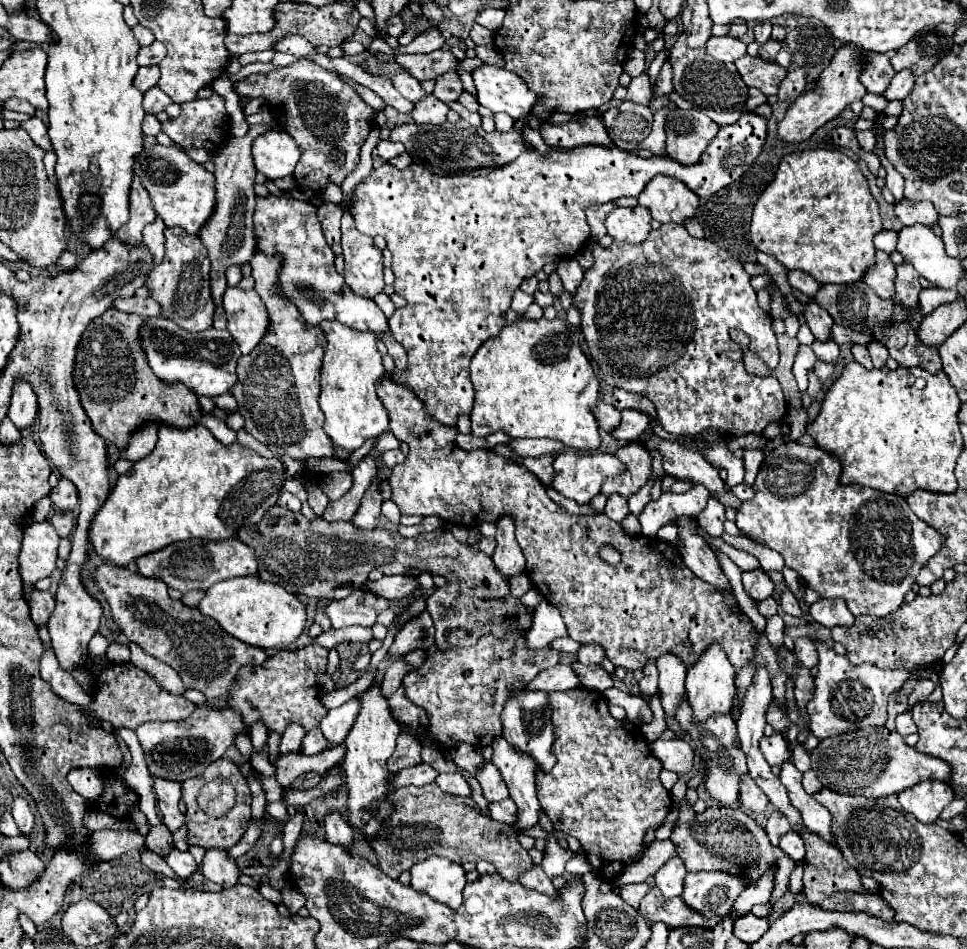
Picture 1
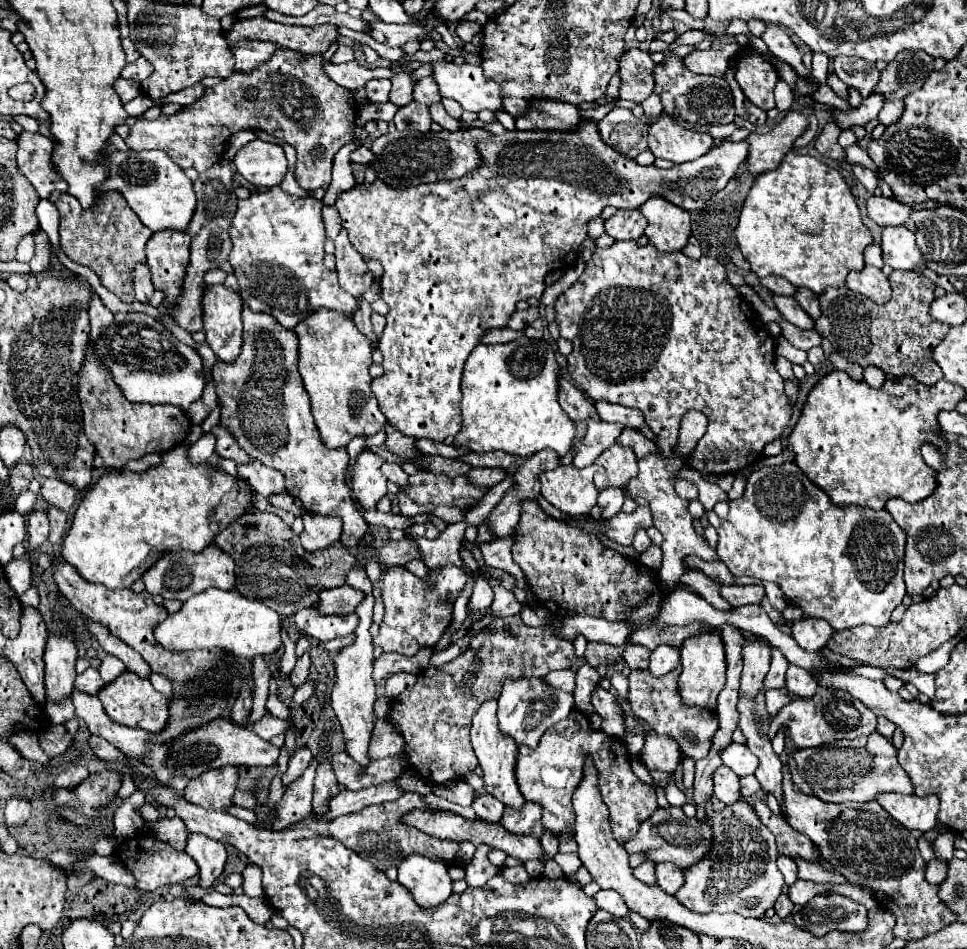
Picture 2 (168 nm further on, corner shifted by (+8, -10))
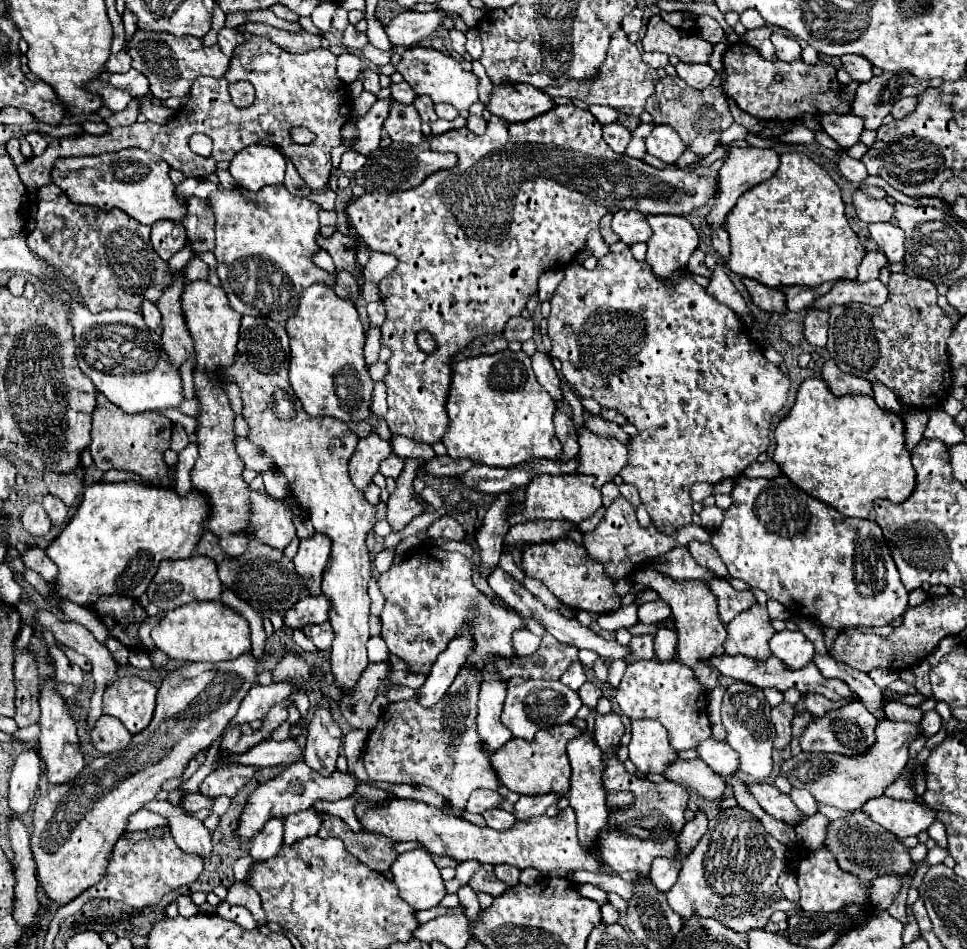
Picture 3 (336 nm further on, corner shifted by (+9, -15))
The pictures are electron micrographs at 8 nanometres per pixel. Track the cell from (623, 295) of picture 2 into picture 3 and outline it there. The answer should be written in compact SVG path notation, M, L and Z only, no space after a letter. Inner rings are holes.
M623 250L619 254L609 252L607 256L603 256L599 260L595 270L587 270L583 264L571 262L565 268L565 276L559 282L559 286L551 298L551 314L547 318L547 336L551 338L551 344L553 344L551 356L561 360L563 378L579 392L581 398L595 398L603 408L619 410L627 418L627 422L631 422L637 428L639 434L633 436L627 444L627 448L629 448L627 466L619 472L619 476L623 478L623 482L633 484L639 490L641 502L645 504L653 524L657 524L667 534L675 532L679 526L685 526L691 522L693 500L689 496L689 490L691 490L689 486L693 486L695 482L721 482L725 478L739 478L743 474L743 470L749 464L753 464L761 452L767 450L771 422L773 422L775 414L785 406L787 392L789 392L789 378L775 364L765 360L761 346L753 342L753 338L749 336L741 318L731 308L717 302L713 296L709 296L705 292L703 286L699 286L691 278L683 276L683 272L677 272L673 278L677 280L677 284L673 284L673 286L659 284L655 280L653 270L649 270L649 264L637 262L633 258L631 250Z

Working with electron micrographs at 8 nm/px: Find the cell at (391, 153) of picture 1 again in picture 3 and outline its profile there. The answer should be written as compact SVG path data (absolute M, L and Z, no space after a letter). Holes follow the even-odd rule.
M347 150L347 152L341 156L339 170L341 170L343 174L353 174L353 172L357 172L359 168L363 168L363 164L365 164L365 156L359 156L357 152Z

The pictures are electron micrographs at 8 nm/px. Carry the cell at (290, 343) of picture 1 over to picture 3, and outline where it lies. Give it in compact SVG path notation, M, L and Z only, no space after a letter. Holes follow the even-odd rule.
M243 316L235 364L225 370L225 376L229 376L241 388L243 418L249 424L249 442L257 444L273 458L277 470L287 476L293 498L299 502L303 512L309 514L313 528L331 540L329 564L323 572L323 596L327 596L327 600L331 602L329 622L333 624L335 632L331 648L331 672L339 690L351 690L361 678L361 672L369 664L365 650L365 644L369 640L369 602L371 602L367 596L367 582L371 580L371 554L367 550L367 536L373 530L373 526L385 518L387 504L379 502L377 506L371 506L365 500L363 492L357 492L357 488L353 488L347 464L357 446L357 434L353 434L347 424L341 424L341 420L331 420L329 416L309 416L303 410L301 402L297 400L287 380L287 360L289 360L289 336L285 328L263 316L259 318Z

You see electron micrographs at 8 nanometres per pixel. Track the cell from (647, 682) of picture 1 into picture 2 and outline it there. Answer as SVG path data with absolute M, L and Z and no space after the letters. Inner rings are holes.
M626 647L624 651L624 661L626 665L632 669L632 671L644 671L648 669L648 657L650 657L650 651L644 649L644 647Z

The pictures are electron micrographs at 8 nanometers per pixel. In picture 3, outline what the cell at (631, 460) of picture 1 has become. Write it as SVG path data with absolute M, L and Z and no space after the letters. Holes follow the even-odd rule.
M585 426L577 430L577 436L581 446L577 452L577 472L593 474L597 488L613 480L613 476L617 476L627 464L627 446L619 440L597 436Z

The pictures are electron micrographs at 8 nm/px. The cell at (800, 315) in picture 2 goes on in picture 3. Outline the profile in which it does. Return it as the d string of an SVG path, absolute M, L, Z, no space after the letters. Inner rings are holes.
M741 278L741 282L745 284L751 300L755 306L759 306L761 310L765 312L787 312L787 304L785 304L785 294L781 290L773 290L773 288L767 288L763 284L757 284L755 280L751 278Z

